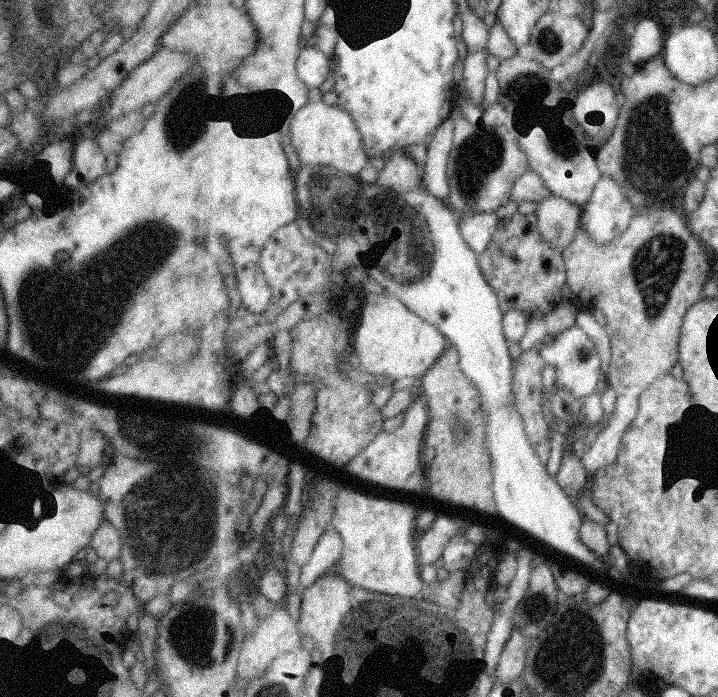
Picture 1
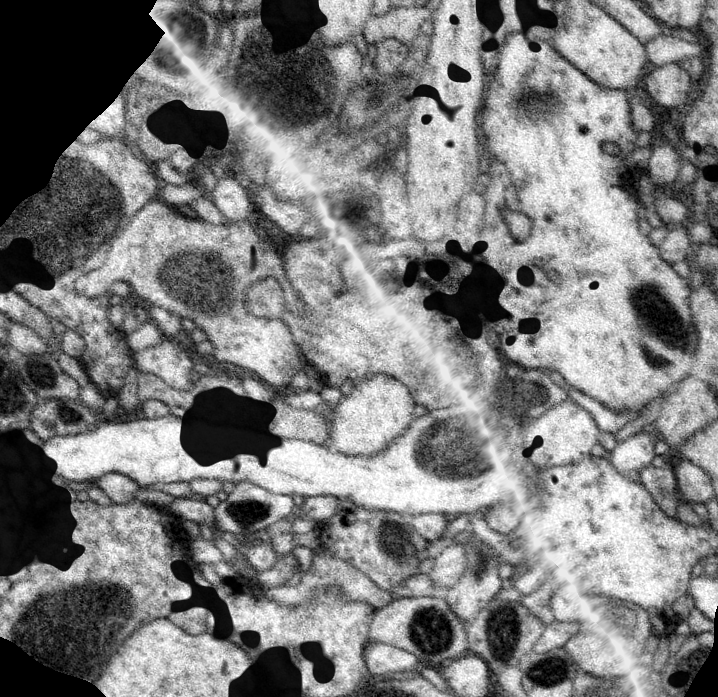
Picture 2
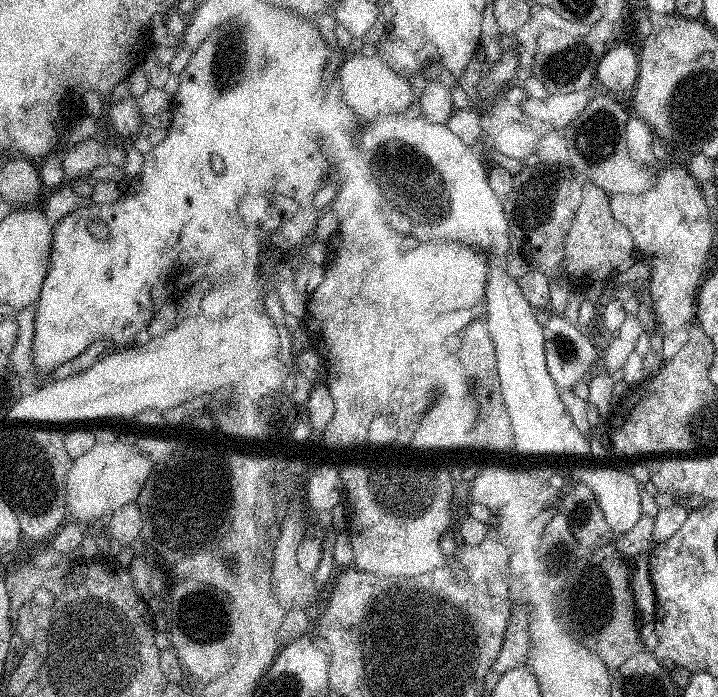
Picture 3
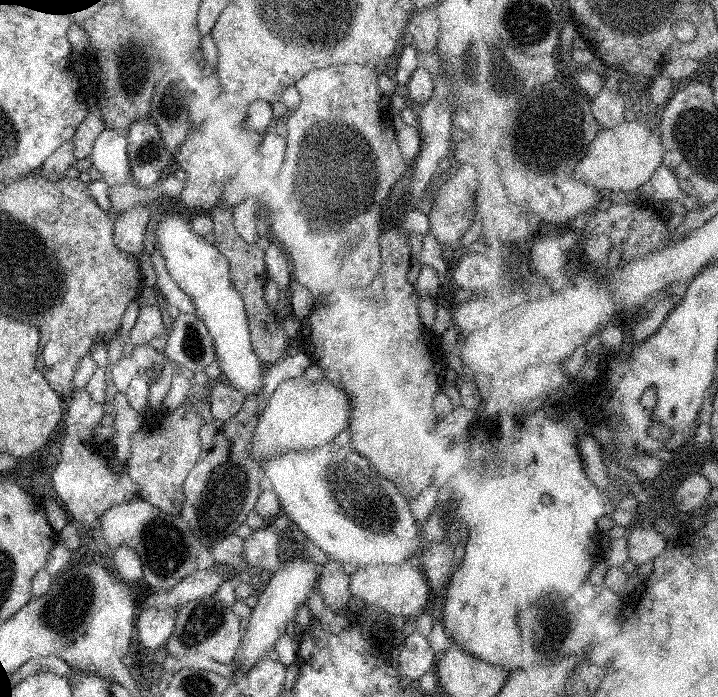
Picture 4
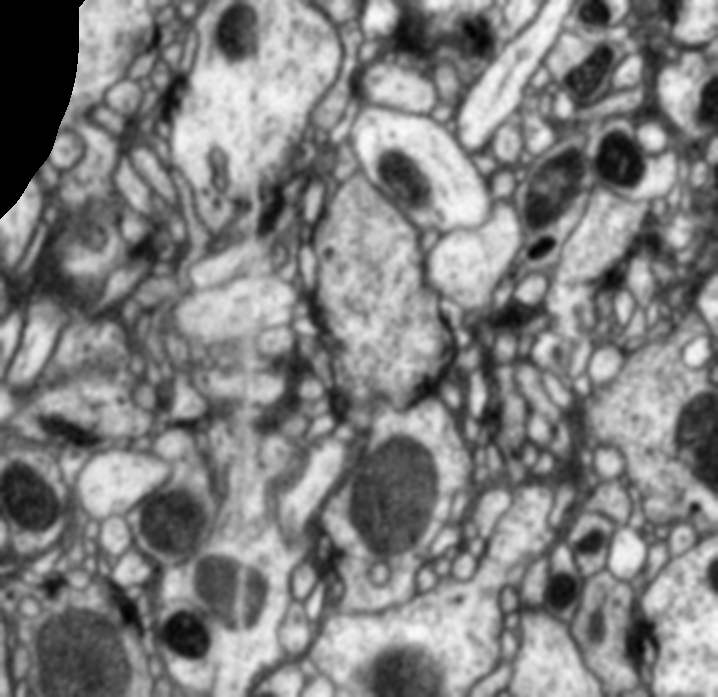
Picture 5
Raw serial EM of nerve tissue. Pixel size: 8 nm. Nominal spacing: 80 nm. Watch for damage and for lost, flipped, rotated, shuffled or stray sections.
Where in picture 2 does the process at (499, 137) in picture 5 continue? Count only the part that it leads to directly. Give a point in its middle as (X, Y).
(449, 565)

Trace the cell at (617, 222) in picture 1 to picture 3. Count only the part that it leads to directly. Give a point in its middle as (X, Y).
(640, 134)

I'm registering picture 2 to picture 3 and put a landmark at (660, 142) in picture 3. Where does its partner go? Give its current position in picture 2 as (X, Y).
(392, 680)

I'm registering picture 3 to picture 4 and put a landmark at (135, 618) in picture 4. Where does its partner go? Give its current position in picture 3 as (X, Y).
(636, 74)

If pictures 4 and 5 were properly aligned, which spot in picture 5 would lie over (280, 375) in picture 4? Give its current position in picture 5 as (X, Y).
(479, 315)

